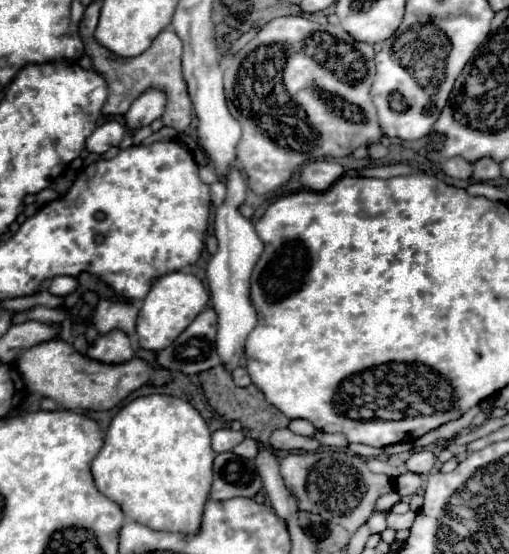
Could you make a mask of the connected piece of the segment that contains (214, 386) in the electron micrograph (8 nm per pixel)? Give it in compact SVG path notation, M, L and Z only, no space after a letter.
M217 365L217 367L211 369L211 371L203 371L203 373L199 375L199 379L201 379L201 387L203 387L203 391L205 391L205 397L209 399L209 405L211 405L219 415L223 415L227 421L233 421L233 419L241 421L243 433L245 433L247 437L253 437L253 439L259 439L259 441L267 443L269 435L271 435L275 429L283 429L283 427L289 425L289 419L287 419L277 407L273 407L271 403L267 403L267 399L263 397L263 393L261 393L255 385L249 385L249 387L245 387L245 389L237 387L237 385L233 383L233 379L231 379L231 373L227 373L227 371L223 369L223 365Z

